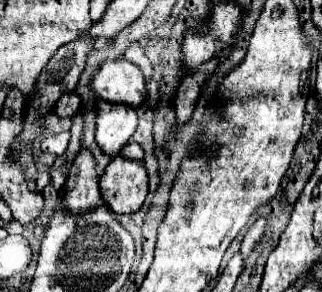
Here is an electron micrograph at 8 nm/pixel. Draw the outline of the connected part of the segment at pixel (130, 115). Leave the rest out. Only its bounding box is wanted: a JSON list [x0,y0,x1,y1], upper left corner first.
[96,100,138,156]

